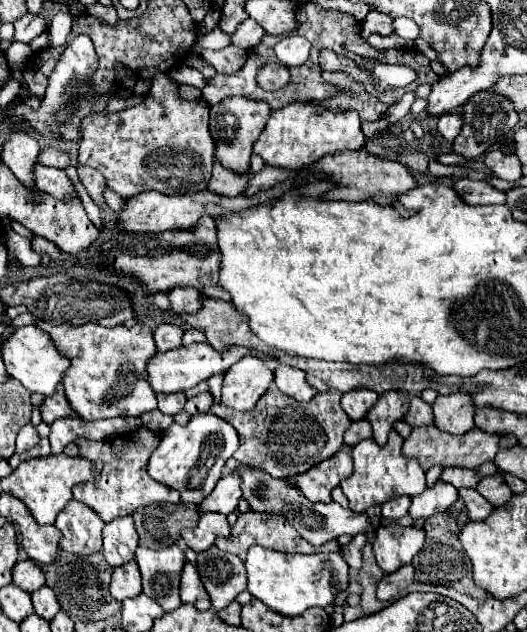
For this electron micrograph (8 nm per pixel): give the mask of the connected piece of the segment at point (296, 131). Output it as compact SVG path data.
M291 103L271 113L253 153L267 165L281 169L301 169L333 151L355 151L365 145L361 119L355 111L331 113L311 103Z

